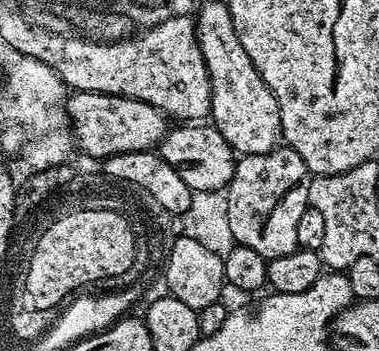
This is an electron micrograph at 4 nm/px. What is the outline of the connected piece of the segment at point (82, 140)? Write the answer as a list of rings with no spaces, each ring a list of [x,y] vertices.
[[[71,92],[64,102],[67,118],[72,126],[72,136],[79,150],[83,149],[90,157],[105,159],[118,153],[144,153],[153,150],[166,135],[168,118],[156,107],[140,103],[127,97],[113,97],[107,93]]]

